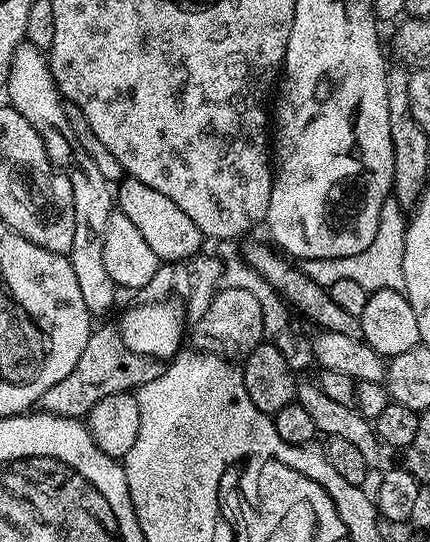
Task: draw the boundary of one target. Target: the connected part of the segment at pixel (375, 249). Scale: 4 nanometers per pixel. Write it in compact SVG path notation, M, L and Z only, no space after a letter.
M389 197L382 205L382 213L378 221L378 233L374 233L374 241L362 249L362 253L354 253L354 257L334 257L333 259L309 259L303 264L305 275L322 273L322 286L326 289L334 285L334 281L349 279L362 285L369 293L390 289L403 291L406 277L402 277L402 248L406 245L406 211L398 205L398 201Z

